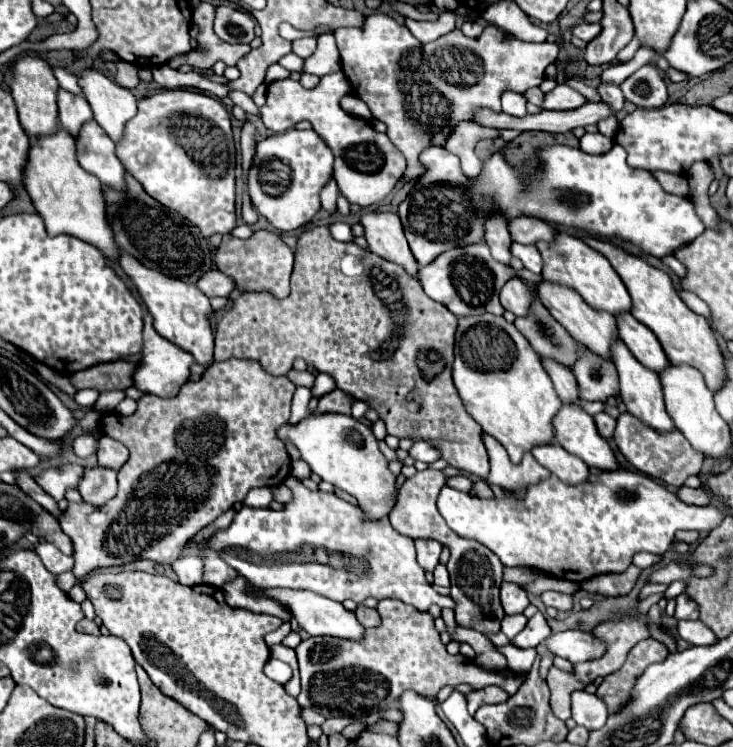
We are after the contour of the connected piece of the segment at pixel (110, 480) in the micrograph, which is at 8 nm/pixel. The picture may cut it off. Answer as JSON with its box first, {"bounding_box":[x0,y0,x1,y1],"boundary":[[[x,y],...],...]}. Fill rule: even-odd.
{"bounding_box":[79,467,117,507],"boundary":[[[85,467],[85,473],[79,481],[79,493],[83,501],[101,507],[117,493],[117,471],[109,467]]]}

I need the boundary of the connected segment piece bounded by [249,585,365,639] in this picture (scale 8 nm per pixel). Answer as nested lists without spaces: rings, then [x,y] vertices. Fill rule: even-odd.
[[[249,585],[255,595],[263,595],[269,599],[275,599],[279,605],[289,609],[291,617],[297,619],[299,627],[305,629],[309,635],[329,635],[329,637],[341,637],[341,639],[361,639],[363,637],[363,627],[359,625],[355,613],[347,611],[341,603],[331,601],[327,597],[321,597],[313,591],[307,589],[261,589],[255,585]]]

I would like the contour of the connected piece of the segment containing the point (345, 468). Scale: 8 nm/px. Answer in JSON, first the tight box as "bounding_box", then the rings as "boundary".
{"bounding_box":[277,413,397,521],"boundary":[[[313,413],[313,415],[307,415],[295,427],[283,425],[277,431],[277,435],[283,441],[291,441],[301,451],[301,459],[307,461],[311,471],[317,473],[323,481],[353,495],[357,499],[365,519],[369,519],[369,521],[383,519],[395,507],[397,477],[389,471],[389,461],[381,453],[377,439],[373,437],[371,429],[365,423],[361,423],[349,415]]]}

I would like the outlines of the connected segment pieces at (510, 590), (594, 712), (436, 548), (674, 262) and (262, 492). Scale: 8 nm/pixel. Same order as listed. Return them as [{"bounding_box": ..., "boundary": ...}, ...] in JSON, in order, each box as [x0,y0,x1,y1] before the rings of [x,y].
[{"bounding_box":[501,583,529,615],"boundary":[[[503,583],[501,585],[501,603],[507,615],[515,615],[515,613],[523,613],[523,609],[529,605],[527,593],[523,587],[515,585],[515,583]]]},{"bounding_box":[571,691,607,731],"boundary":[[[575,691],[571,695],[571,711],[577,725],[587,727],[589,731],[601,729],[607,721],[607,705],[587,691]]]},{"bounding_box":[415,539,441,571],"boundary":[[[419,539],[419,541],[415,541],[415,547],[417,547],[417,563],[425,571],[433,571],[439,563],[441,545],[431,541],[431,539]]]},{"bounding_box":[662,254,686,278],"boundary":[[[670,254],[662,258],[662,262],[667,265],[678,277],[683,278],[686,274],[686,268],[678,261],[674,255]]]},{"bounding_box":[243,487,273,507],"boundary":[[[259,487],[259,489],[251,489],[247,493],[247,499],[243,499],[243,505],[247,505],[247,507],[269,507],[271,501],[273,501],[271,489]]]}]

